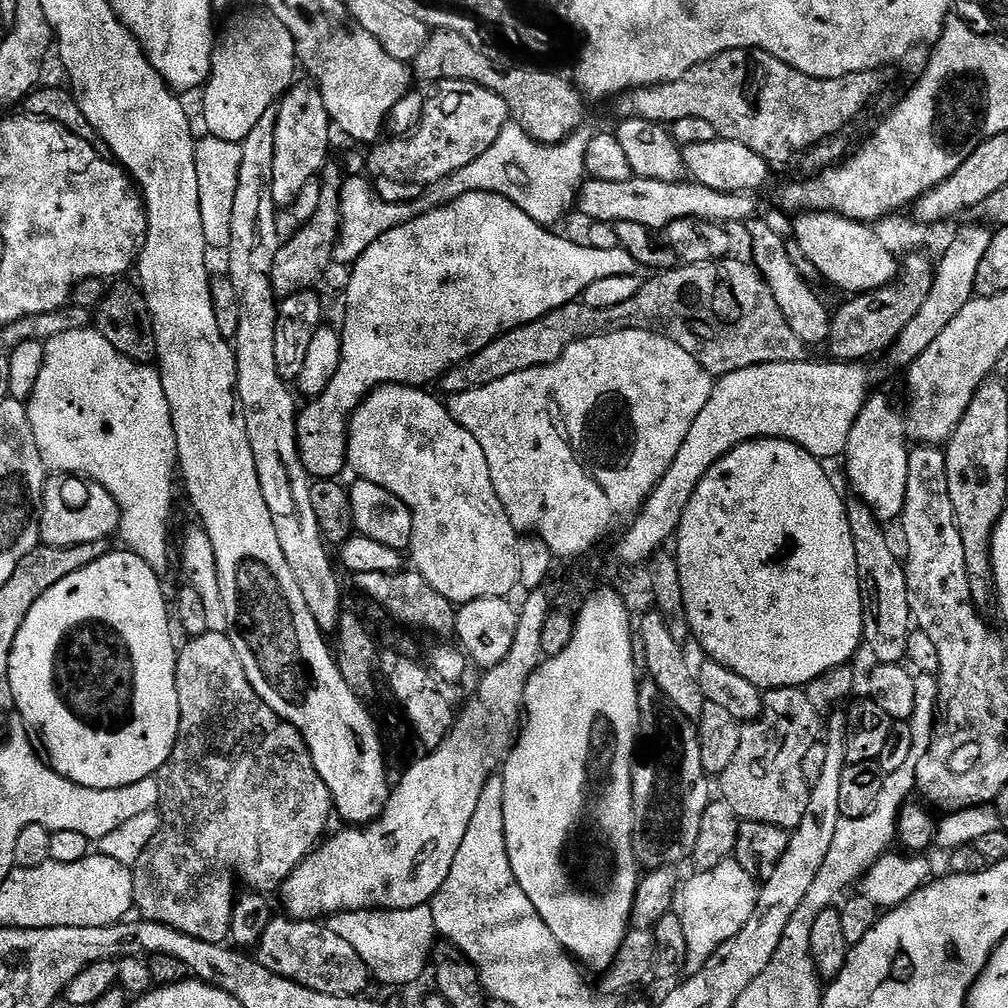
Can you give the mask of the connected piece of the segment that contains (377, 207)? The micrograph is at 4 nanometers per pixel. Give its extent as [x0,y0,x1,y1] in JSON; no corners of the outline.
[334,175,422,266]

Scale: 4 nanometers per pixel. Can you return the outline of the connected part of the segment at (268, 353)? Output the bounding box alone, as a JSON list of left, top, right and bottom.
[226,108,344,634]

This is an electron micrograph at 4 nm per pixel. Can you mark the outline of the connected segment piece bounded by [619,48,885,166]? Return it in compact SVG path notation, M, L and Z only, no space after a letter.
M735 48L686 70L686 74L674 82L631 89L619 104L625 117L646 118L665 126L671 126L682 118L702 118L714 126L719 139L742 142L742 146L750 146L754 154L776 166L794 159L799 152L807 153L824 140L839 137L843 133L840 131L883 90L884 74L873 70L846 74L842 78L814 78L802 74L802 70L794 70L794 66L774 58L774 54L761 48Z

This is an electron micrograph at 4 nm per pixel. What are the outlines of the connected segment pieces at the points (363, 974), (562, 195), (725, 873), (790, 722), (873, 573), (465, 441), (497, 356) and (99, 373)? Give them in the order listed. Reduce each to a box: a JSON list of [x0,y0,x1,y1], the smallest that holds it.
[[254,915,374,997],[427,122,593,226],[678,859,758,976],[718,687,821,830],[847,498,914,664],[348,384,521,606],[438,258,806,396],[26,326,178,578]]

